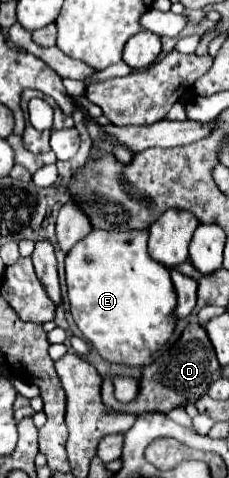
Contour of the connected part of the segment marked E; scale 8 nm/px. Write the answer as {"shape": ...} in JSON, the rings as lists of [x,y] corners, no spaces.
{"shape":[[[93,229],[83,241],[79,241],[65,259],[67,289],[71,315],[83,333],[83,337],[99,351],[99,355],[113,363],[125,365],[147,365],[151,355],[165,345],[171,337],[175,323],[171,321],[171,311],[175,309],[175,291],[171,287],[169,269],[155,263],[147,255],[147,231],[101,231]]]}

